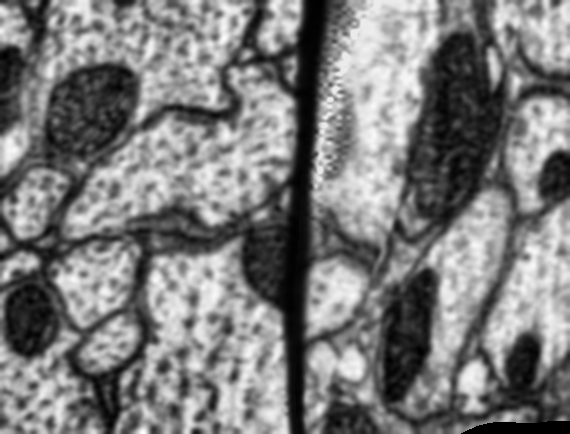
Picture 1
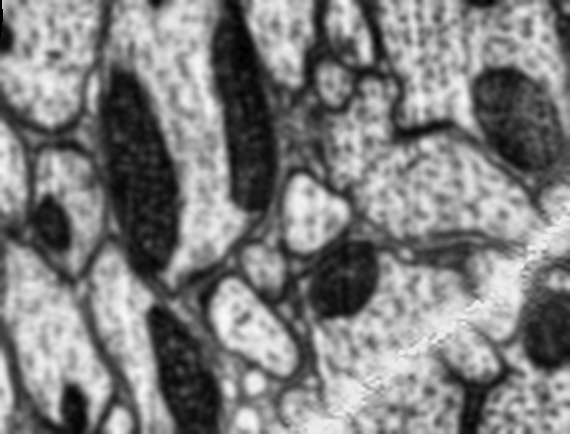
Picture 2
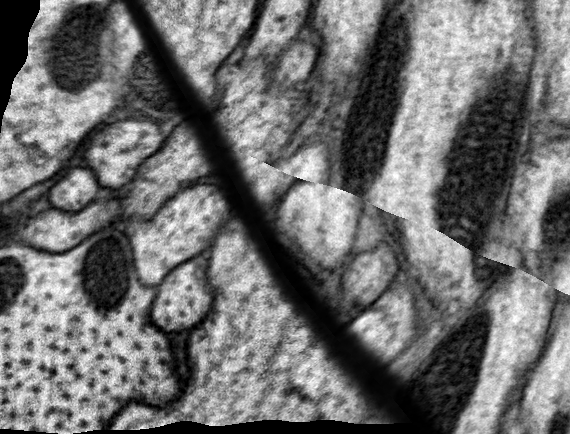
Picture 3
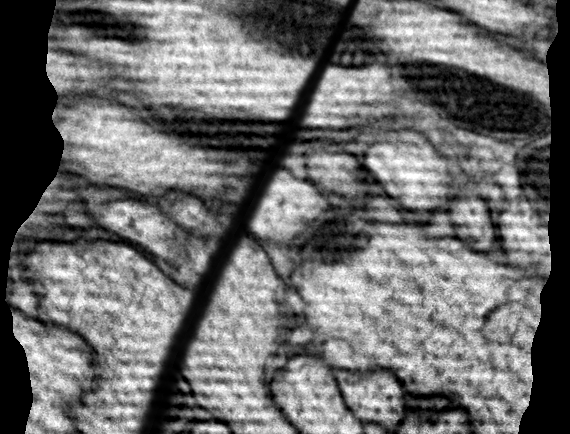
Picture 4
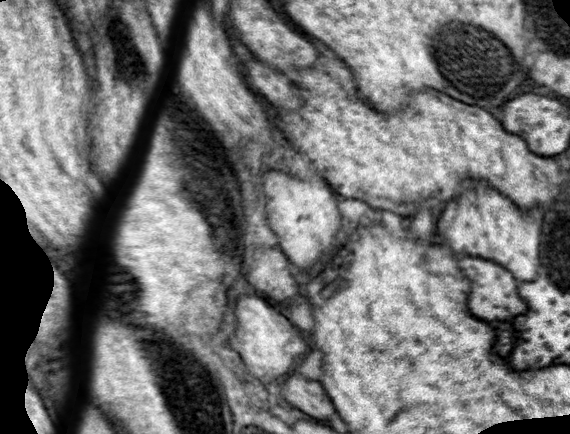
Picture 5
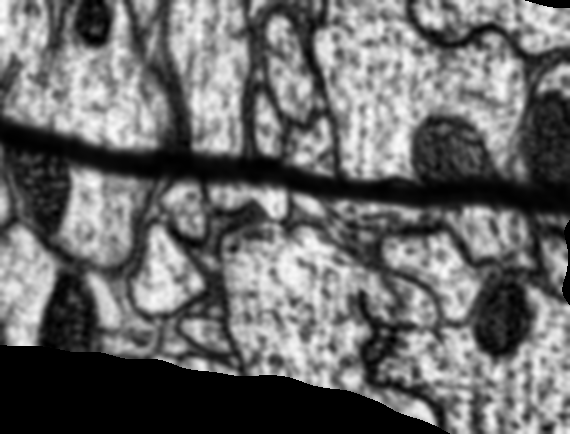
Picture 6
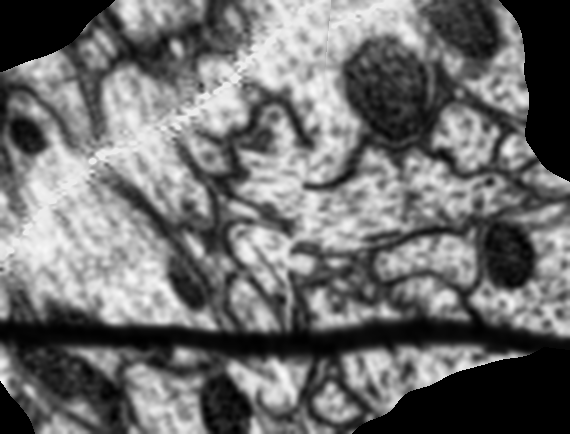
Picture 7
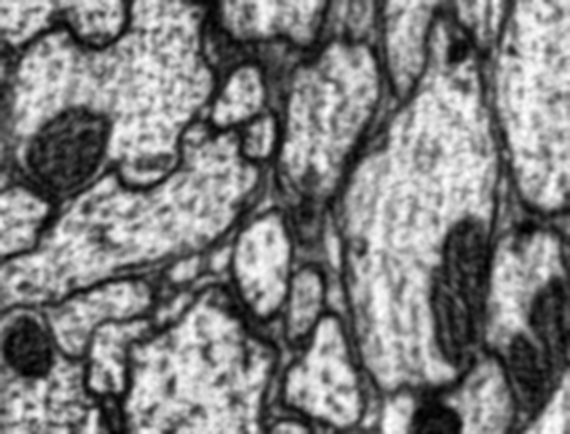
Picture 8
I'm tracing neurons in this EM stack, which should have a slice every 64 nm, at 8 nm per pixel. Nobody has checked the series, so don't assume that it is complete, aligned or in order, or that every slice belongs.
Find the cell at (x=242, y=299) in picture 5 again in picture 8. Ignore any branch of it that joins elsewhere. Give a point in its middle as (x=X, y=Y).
(x=326, y=386)

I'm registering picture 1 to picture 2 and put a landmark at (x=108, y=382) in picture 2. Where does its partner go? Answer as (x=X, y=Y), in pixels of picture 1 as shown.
(x=484, y=348)

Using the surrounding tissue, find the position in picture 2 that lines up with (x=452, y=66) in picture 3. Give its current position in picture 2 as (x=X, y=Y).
(x=177, y=93)

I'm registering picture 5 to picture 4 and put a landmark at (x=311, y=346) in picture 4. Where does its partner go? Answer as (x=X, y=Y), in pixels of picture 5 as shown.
(x=434, y=230)

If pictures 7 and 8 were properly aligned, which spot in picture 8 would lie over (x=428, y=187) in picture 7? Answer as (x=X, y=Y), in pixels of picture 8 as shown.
(x=68, y=239)

